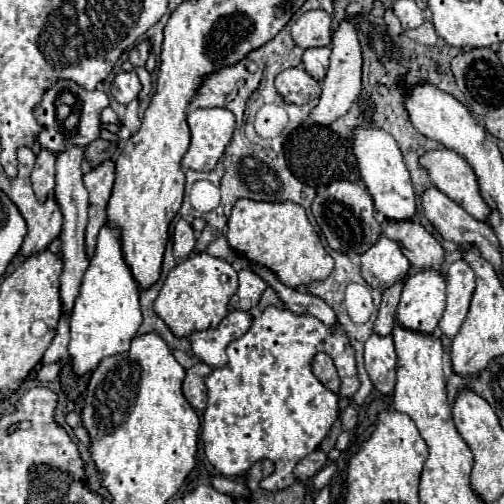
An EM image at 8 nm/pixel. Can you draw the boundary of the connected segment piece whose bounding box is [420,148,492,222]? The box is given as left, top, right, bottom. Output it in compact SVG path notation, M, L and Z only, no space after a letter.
M430 150L420 164L430 172L432 184L450 200L462 206L470 216L486 222L492 208L482 200L480 186L472 166L454 150Z

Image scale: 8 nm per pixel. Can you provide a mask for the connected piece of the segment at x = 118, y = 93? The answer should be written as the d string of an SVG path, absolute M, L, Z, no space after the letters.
M122 72L122 74L116 74L112 80L112 96L124 106L136 100L140 90L142 90L142 84L136 72Z

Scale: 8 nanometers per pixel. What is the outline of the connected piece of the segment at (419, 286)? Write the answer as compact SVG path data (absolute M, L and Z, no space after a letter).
M434 270L412 272L402 288L396 326L420 334L434 334L446 306L446 278Z

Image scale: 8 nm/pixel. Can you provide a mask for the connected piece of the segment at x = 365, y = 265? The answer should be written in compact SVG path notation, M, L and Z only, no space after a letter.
M382 236L378 244L374 244L368 252L364 252L360 256L360 262L362 278L376 290L386 290L394 282L402 282L412 272L410 262L406 260L398 244L394 244L386 236Z

